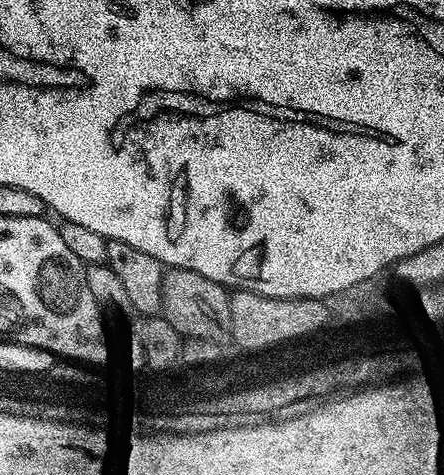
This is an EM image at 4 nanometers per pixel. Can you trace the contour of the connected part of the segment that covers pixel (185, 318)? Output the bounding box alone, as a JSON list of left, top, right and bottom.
[164,268,231,343]

